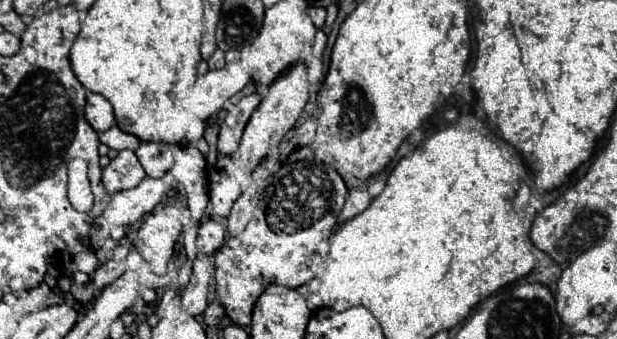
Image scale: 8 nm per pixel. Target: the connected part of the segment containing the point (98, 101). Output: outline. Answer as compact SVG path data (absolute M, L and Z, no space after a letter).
M88 91L86 93L86 121L96 129L96 131L104 131L110 129L114 125L114 113L112 113L112 105L98 93Z

